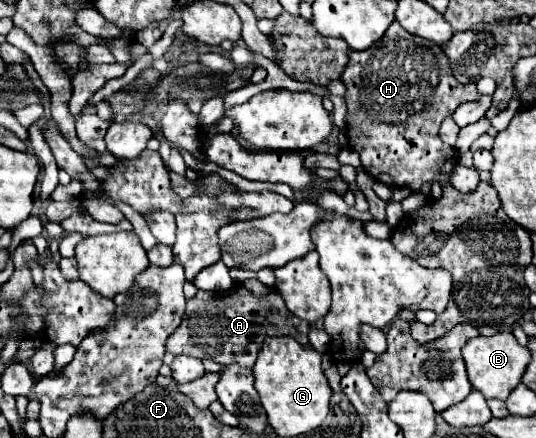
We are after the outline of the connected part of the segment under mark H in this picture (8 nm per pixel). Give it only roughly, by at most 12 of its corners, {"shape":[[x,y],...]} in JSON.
{"shape":[[395,21],[349,51],[347,139],[389,187],[449,185],[479,97]]}

